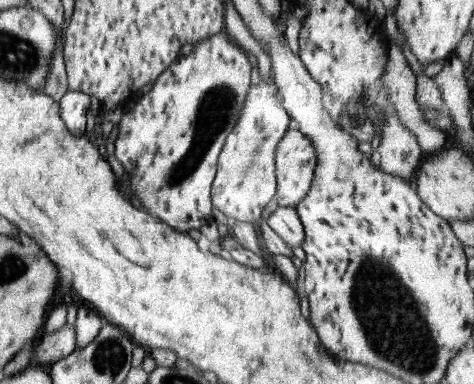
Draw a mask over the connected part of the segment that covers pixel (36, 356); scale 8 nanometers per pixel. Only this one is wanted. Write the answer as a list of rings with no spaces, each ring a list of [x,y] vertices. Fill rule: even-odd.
[[[63,326],[54,333],[45,333],[42,341],[33,349],[30,363],[43,365],[54,363],[76,349],[76,330],[73,326]]]

